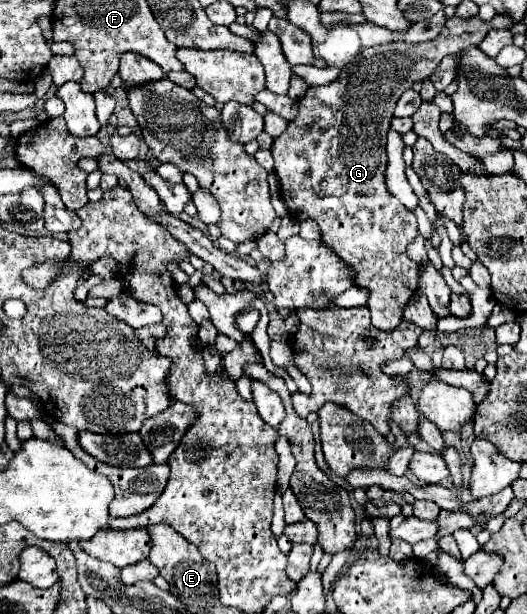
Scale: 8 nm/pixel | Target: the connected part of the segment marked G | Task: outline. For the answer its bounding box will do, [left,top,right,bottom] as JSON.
[271,17,499,331]

